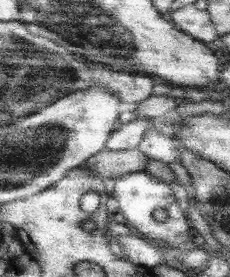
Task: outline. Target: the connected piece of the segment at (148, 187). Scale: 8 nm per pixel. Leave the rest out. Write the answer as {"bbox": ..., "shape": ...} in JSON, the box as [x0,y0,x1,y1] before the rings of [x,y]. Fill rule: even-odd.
{"bbox":[112,171,196,253],"shape":[[[148,171],[135,172],[119,178],[112,193],[119,203],[121,213],[127,220],[127,226],[140,236],[156,244],[157,242],[169,242],[170,247],[177,248],[181,253],[191,252],[196,248],[191,236],[191,223],[187,219],[185,212],[174,198],[172,187],[169,183]],[[165,208],[169,217],[163,223],[156,220],[156,210]]]}

